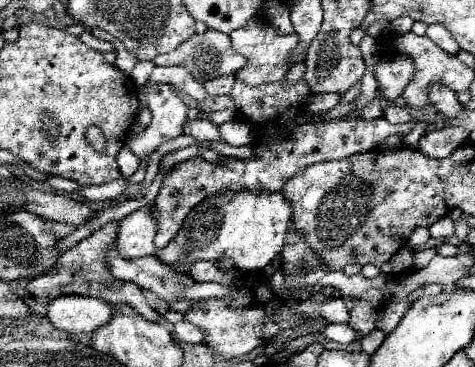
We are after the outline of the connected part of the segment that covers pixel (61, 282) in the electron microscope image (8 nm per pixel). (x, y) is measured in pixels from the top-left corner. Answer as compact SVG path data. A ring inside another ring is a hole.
M113 221L113 223L107 223L105 227L101 227L99 231L95 231L93 235L89 235L87 239L83 239L81 243L77 243L75 247L67 249L61 257L59 257L59 263L57 263L57 269L49 275L41 275L33 281L27 283L27 291L39 301L39 303L49 303L61 295L91 295L91 297L101 297L105 299L107 303L113 303L113 305L129 305L133 307L143 319L151 321L151 323L161 323L161 315L151 309L151 305L145 301L143 297L143 291L135 285L135 283L129 283L129 281L117 281L113 279L113 275L109 275L109 269L107 269L107 263L105 263L105 251L107 247L111 245L111 241L117 237L117 231L119 231L119 223Z

